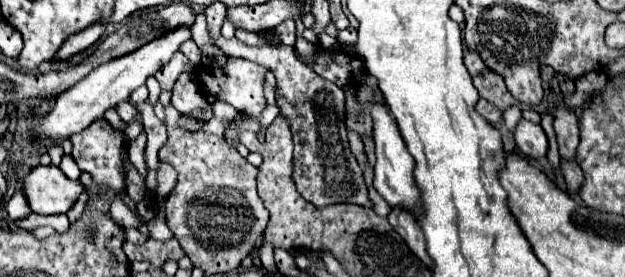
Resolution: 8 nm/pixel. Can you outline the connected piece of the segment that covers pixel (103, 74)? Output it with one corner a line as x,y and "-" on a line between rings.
178,27
174,31
168,31
166,35
146,43
144,47
126,53
122,57
110,59
102,65
98,65
88,77
84,77
80,83
70,87
68,91
60,93
56,99
56,107
50,115
42,117
40,121
40,133
50,139
68,139
70,135
86,129
94,119
102,117
108,107
114,107
118,101
124,101
130,97
130,93
144,85
150,75
154,75
162,65
170,61
170,57
178,51
182,41
192,38
191,32
186,27

